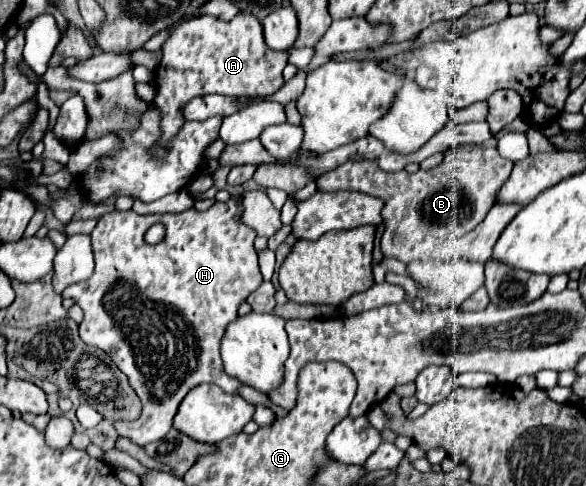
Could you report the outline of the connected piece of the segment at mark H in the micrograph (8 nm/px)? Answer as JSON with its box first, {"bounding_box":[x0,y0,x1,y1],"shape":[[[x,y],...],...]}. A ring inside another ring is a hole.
{"bounding_box":[62,199,262,445],"shape":[[[230,199],[226,203],[216,201],[208,211],[188,209],[188,211],[182,211],[182,213],[164,213],[164,215],[138,215],[132,209],[130,211],[116,211],[114,209],[110,213],[106,213],[98,221],[94,231],[92,231],[92,251],[94,251],[94,261],[96,261],[94,275],[90,279],[86,279],[86,281],[78,281],[76,285],[68,285],[68,289],[64,289],[64,293],[62,293],[64,297],[72,297],[82,307],[82,311],[84,311],[84,321],[80,323],[80,337],[82,337],[82,341],[86,345],[90,345],[90,347],[98,347],[98,349],[106,351],[110,355],[110,359],[120,367],[120,371],[128,377],[132,389],[142,399],[142,415],[136,421],[118,421],[114,425],[118,435],[128,437],[128,439],[132,439],[138,445],[148,445],[148,443],[160,441],[172,429],[172,419],[176,415],[176,409],[182,403],[184,395],[192,387],[196,387],[200,383],[214,383],[214,385],[222,387],[226,393],[234,393],[234,395],[238,395],[240,387],[244,387],[242,381],[236,381],[236,379],[228,377],[228,373],[224,373],[224,363],[220,361],[220,343],[222,343],[226,325],[232,323],[238,317],[238,305],[262,283],[262,275],[260,275],[260,269],[258,269],[258,255],[256,255],[256,249],[254,249],[256,231],[246,227],[242,223],[240,213],[242,213],[242,207],[236,205],[234,199]],[[156,223],[162,223],[166,227],[166,235],[164,235],[164,239],[160,243],[150,245],[150,243],[144,241],[144,233],[152,225],[156,225]]]}

